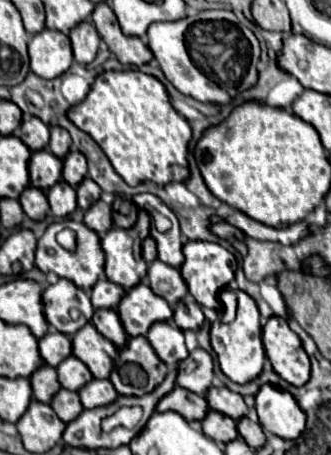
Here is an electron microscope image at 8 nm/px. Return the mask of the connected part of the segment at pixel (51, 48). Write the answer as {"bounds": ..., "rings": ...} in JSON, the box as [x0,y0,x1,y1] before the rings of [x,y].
{"bounds":[29,29,73,79],"rings":[[[43,29],[29,41],[29,69],[43,77],[55,79],[69,69],[73,61],[69,37],[55,29]]]}

